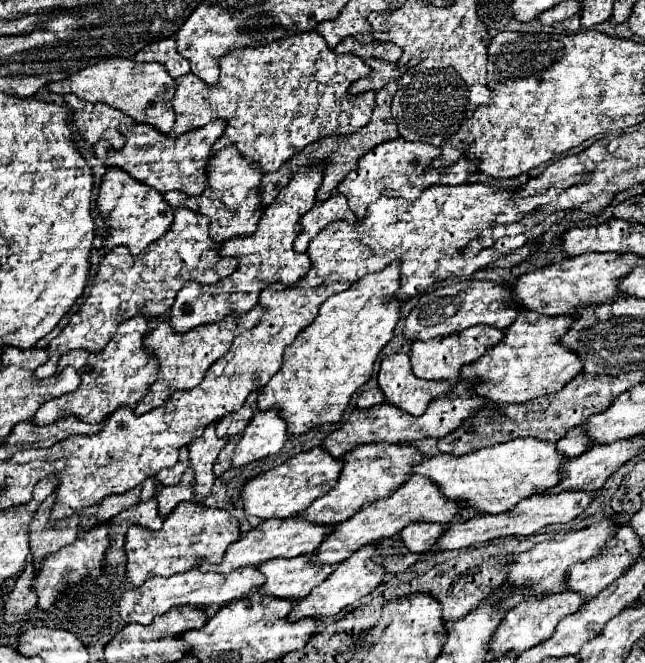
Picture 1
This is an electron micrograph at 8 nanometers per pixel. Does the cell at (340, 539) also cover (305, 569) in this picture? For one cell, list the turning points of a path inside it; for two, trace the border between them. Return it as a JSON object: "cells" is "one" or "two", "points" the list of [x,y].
{"cells":"two","points":[[313,554],[314,563],[320,565],[337,564]]}

